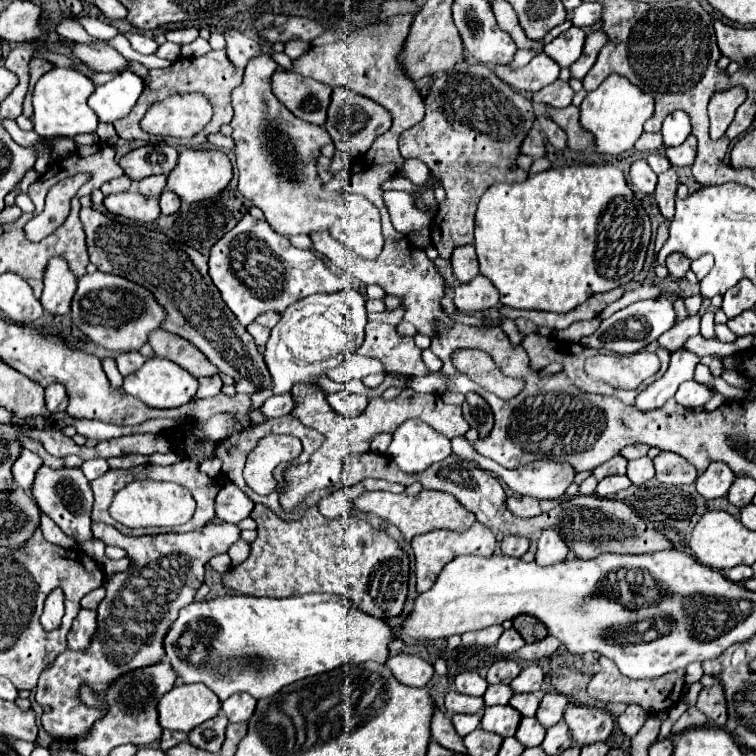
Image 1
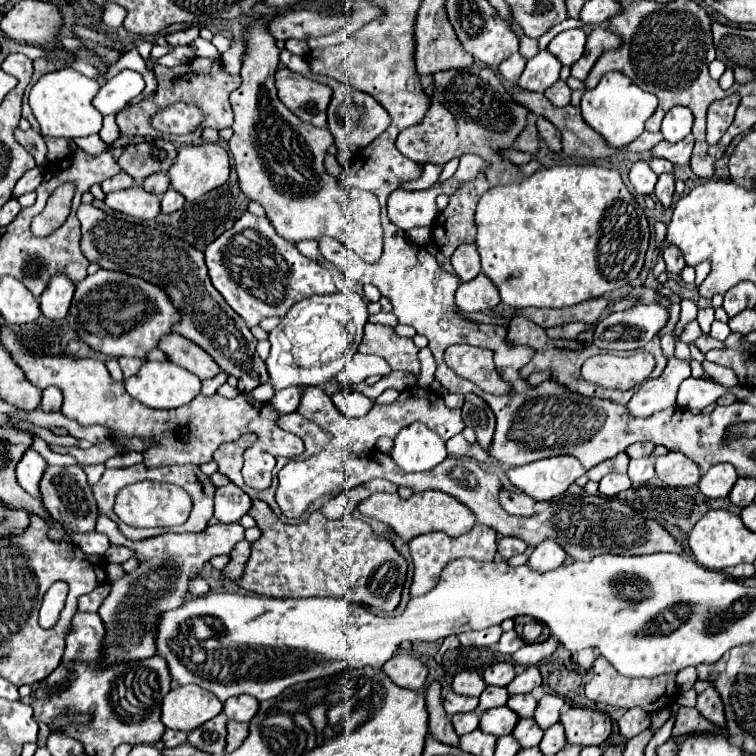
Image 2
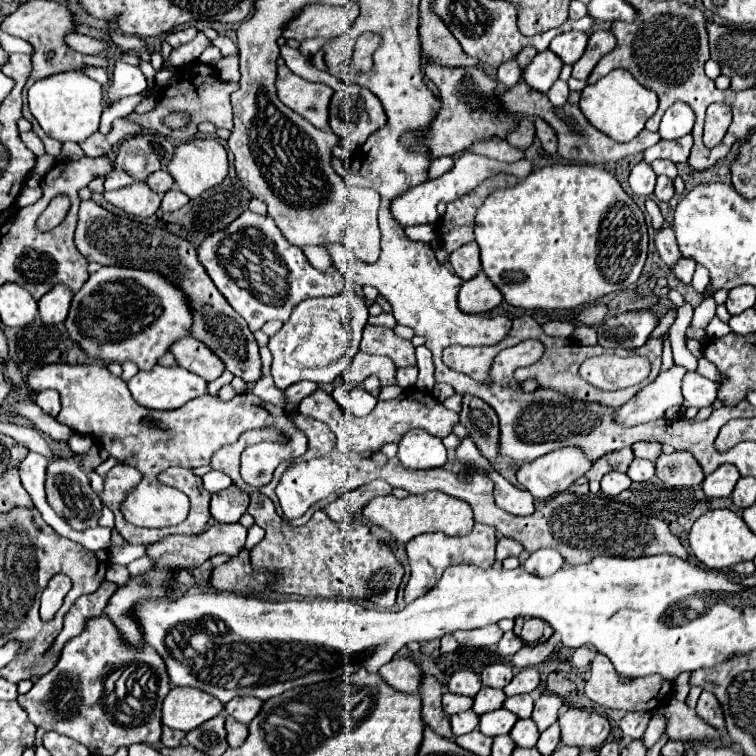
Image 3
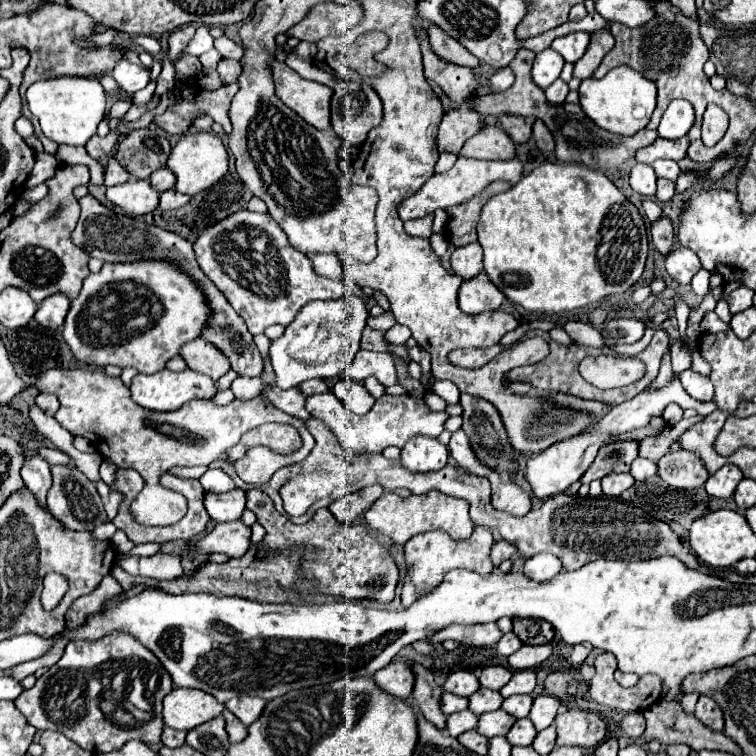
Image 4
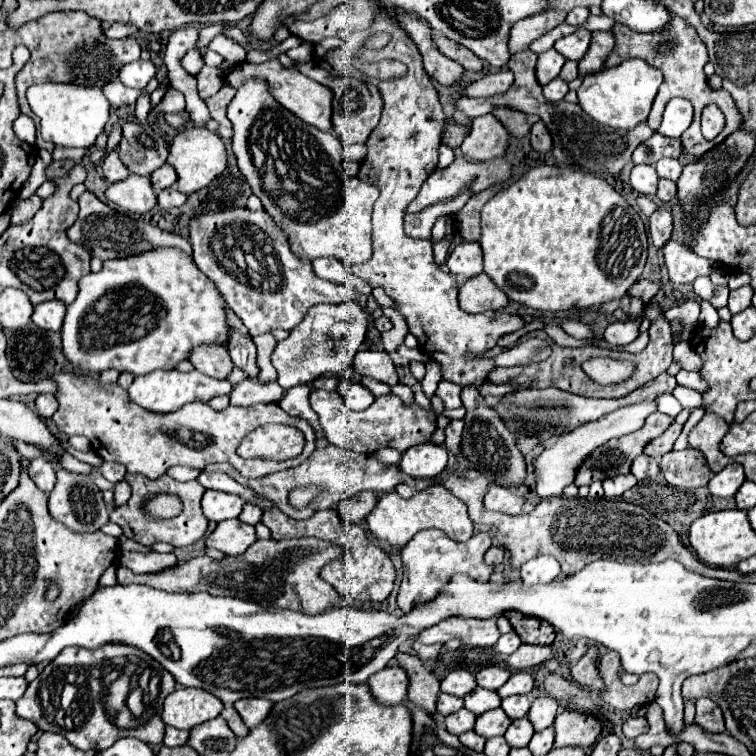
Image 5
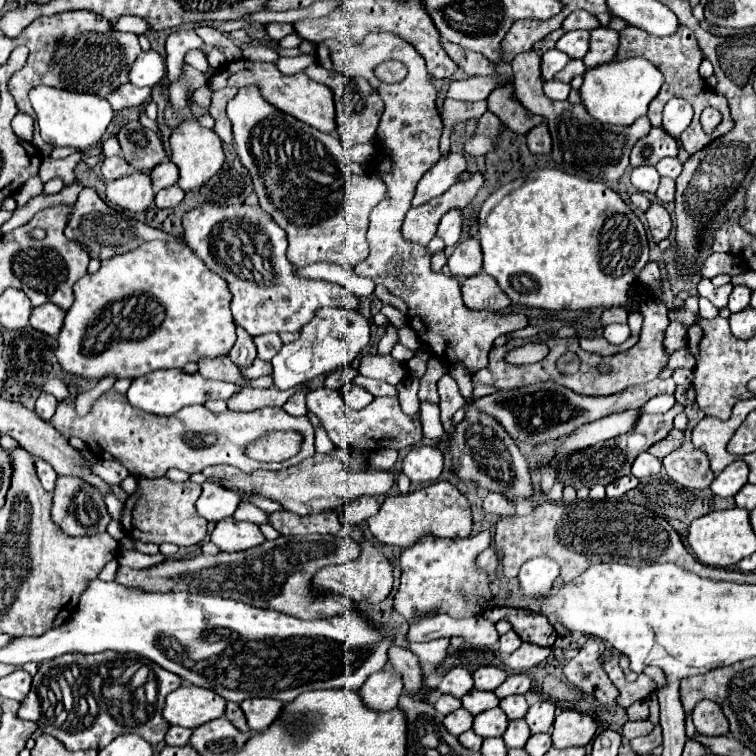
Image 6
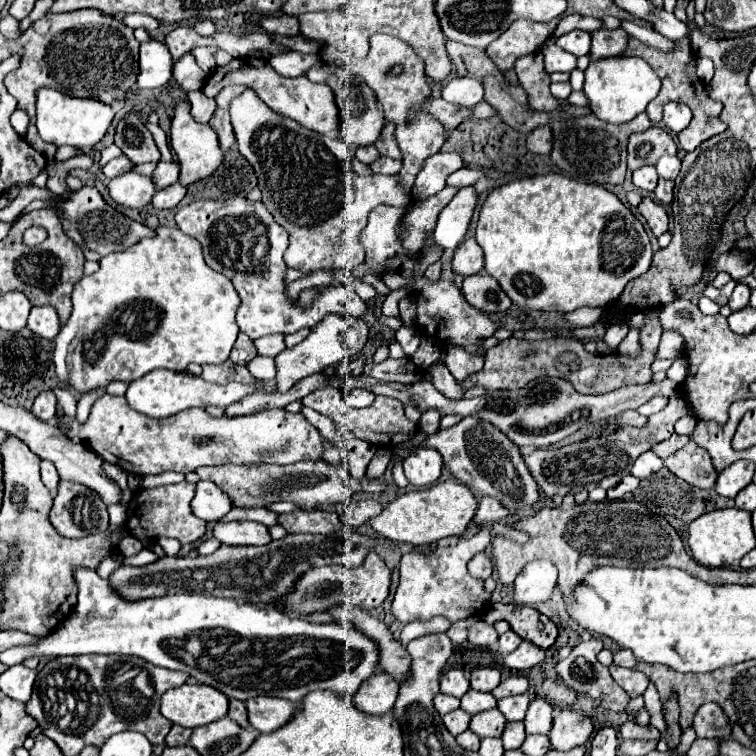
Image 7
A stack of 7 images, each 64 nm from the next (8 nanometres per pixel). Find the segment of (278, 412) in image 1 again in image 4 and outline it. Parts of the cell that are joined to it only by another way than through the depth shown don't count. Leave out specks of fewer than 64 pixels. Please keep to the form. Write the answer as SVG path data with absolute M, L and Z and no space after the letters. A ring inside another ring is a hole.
M306 380L300 390L306 394L306 396L312 396L312 394L318 394L318 392L330 392L328 384L324 380Z

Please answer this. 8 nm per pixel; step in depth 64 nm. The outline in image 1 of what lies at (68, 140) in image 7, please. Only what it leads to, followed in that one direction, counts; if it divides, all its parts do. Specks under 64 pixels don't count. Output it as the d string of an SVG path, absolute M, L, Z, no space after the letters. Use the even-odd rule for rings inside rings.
M54 68L46 72L34 86L32 94L32 106L34 106L34 130L42 138L56 138L56 136L78 136L78 134L88 134L96 132L98 128L98 116L96 112L88 106L90 94L96 90L92 80L84 76L78 70L72 68Z

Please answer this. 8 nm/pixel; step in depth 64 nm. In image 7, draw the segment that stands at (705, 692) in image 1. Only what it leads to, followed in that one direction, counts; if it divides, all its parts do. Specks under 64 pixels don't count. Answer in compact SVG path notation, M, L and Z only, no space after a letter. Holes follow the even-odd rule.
M708 702L708 704L700 706L700 710L696 712L694 730L696 730L698 738L728 738L730 720L718 704Z

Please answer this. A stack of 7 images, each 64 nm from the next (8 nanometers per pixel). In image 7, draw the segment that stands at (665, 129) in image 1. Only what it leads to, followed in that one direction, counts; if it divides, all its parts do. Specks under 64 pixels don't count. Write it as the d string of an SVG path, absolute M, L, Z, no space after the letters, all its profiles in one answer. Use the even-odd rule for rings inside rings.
M668 102L664 106L664 118L662 118L662 122L674 134L678 134L680 130L684 130L690 124L690 120L692 120L692 112L690 112L690 108L686 104L682 104L682 102Z

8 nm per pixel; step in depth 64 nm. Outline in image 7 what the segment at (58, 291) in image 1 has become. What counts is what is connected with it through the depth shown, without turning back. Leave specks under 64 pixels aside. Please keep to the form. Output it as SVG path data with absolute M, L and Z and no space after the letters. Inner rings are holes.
M32 306L28 316L28 328L40 338L52 340L60 332L56 310L52 306Z

